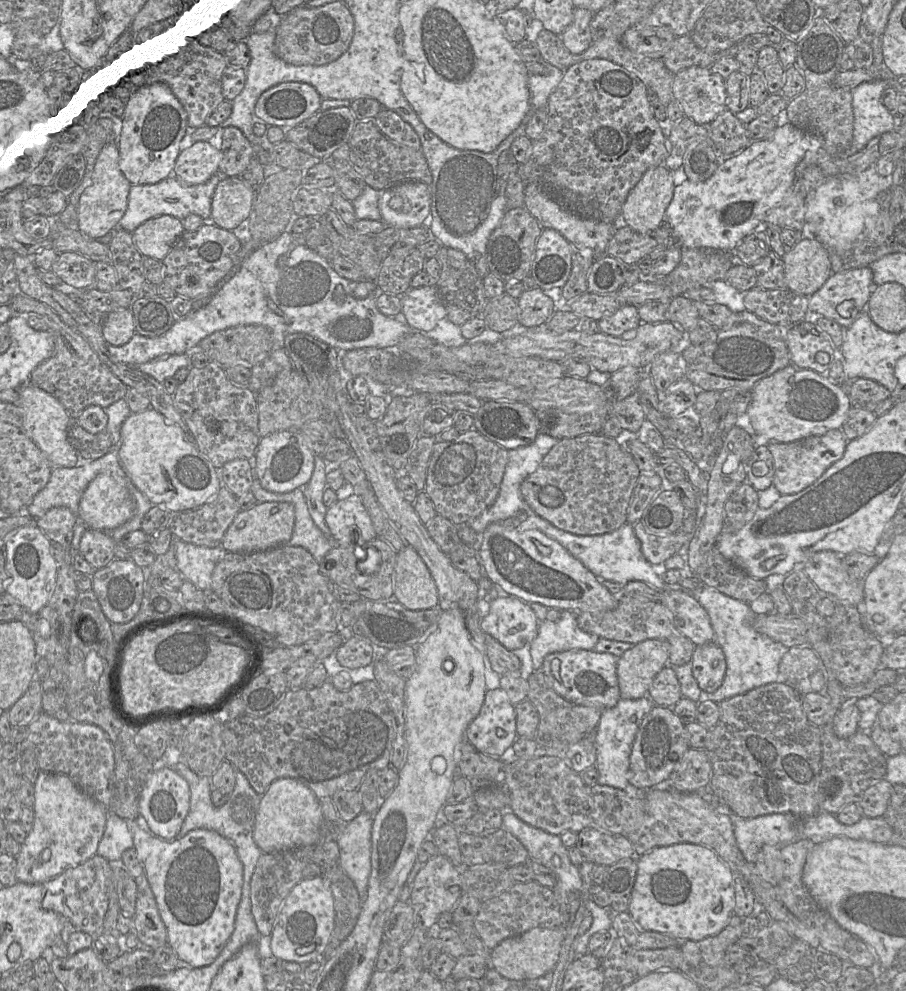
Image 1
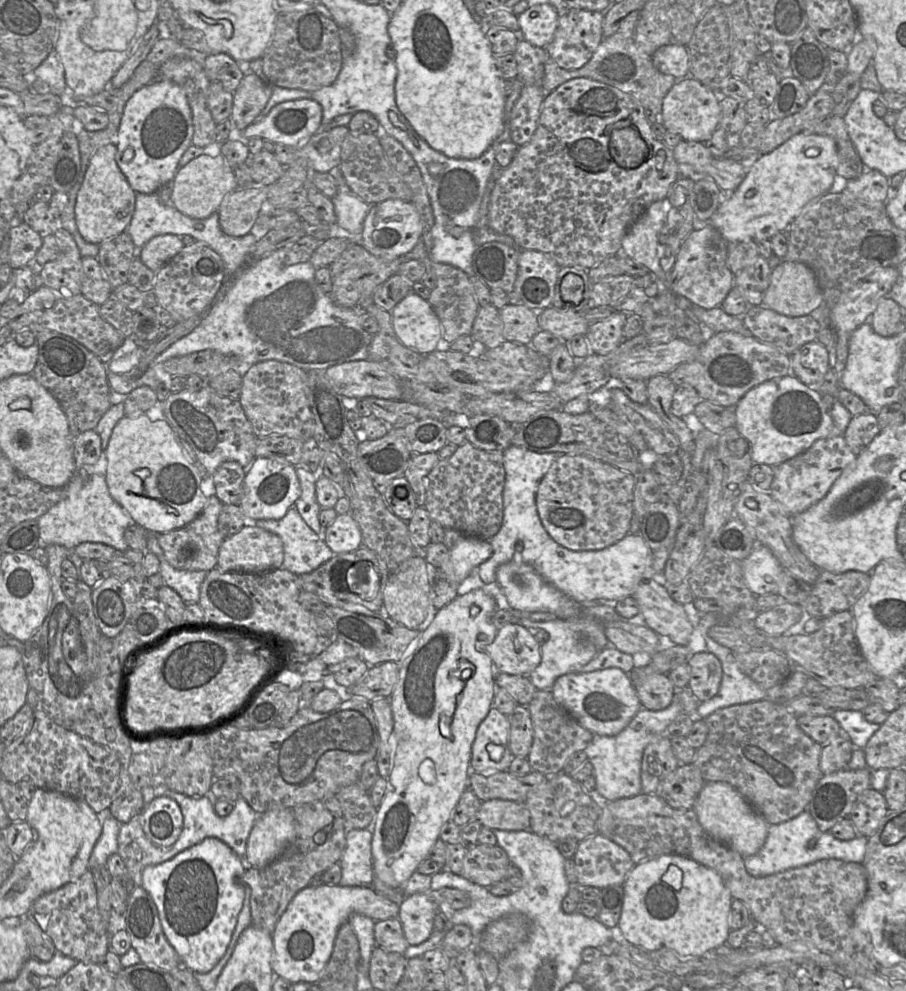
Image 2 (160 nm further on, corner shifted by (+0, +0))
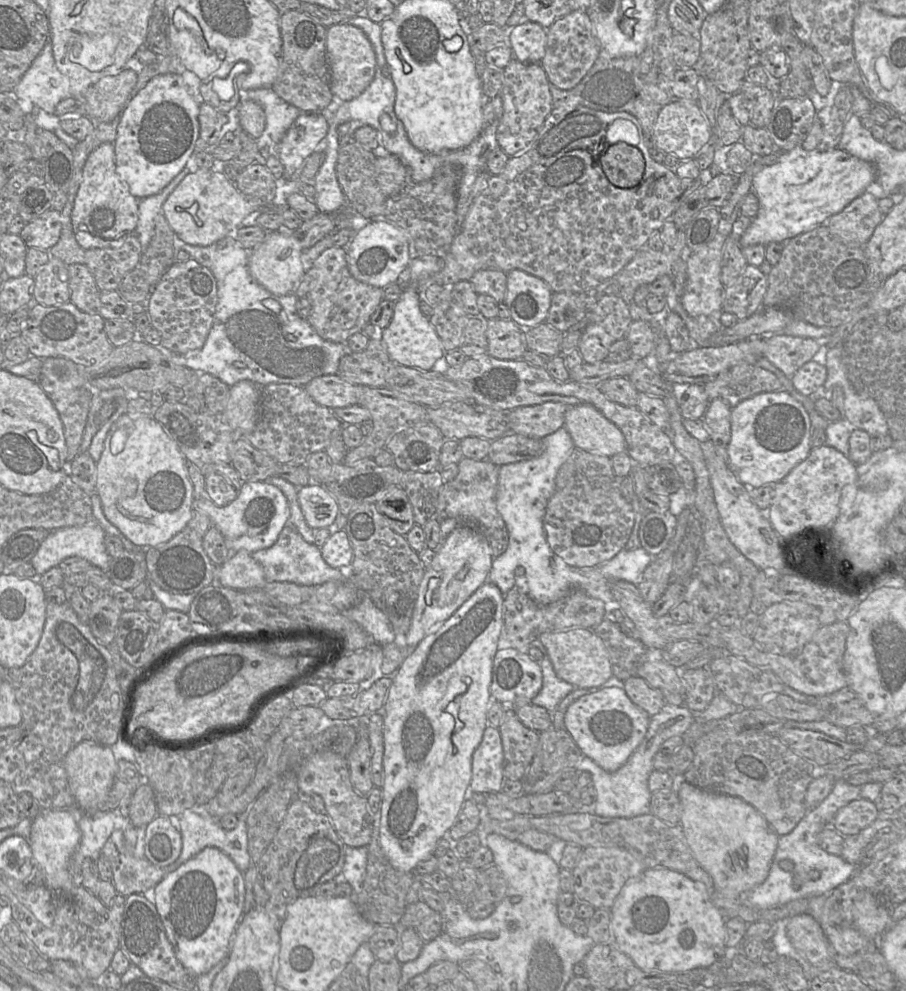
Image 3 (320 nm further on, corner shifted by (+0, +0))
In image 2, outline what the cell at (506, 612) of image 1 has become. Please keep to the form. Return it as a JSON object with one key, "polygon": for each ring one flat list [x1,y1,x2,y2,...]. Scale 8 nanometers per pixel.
{"polygon":[[504,624,498,628,494,641,488,646,497,673,526,675,541,662,541,646,534,635,521,624]]}

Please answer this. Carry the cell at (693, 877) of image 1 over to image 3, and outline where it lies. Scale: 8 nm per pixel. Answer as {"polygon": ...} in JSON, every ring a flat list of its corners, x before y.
{"polygon":[[665,867,644,869,623,886,610,908,612,941,644,971,684,972,707,968,720,960,726,950,726,917,711,901,706,886]]}

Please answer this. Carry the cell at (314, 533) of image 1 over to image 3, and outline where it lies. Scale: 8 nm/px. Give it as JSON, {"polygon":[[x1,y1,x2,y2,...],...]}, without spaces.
{"polygon":[[290,522,283,527,271,547,256,551,252,556,262,566,267,582,281,581,313,586,342,579,345,573,345,570,330,567,323,560,321,549,314,543,306,542]]}

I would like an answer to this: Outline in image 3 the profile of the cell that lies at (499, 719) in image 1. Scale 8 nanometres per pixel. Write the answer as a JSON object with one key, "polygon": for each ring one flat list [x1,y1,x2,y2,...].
{"polygon":[[487,726,472,756,470,791,488,794,503,788,504,753,498,728]]}

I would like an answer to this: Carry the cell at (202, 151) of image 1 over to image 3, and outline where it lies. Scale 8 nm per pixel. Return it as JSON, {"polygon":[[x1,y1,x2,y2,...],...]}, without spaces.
{"polygon":[[198,168,189,172,162,207,170,227,180,239,201,246,209,246,227,236,234,236,247,217,253,217,261,210,254,202,246,199,219,169,211,168]]}

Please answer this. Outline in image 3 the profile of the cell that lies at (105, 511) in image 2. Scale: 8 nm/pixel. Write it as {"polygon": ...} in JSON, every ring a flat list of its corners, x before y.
{"polygon":[[93,519,85,525,65,527,49,532,40,545,31,564,38,576,69,557,80,557,107,573,111,556,105,549,106,533]]}

